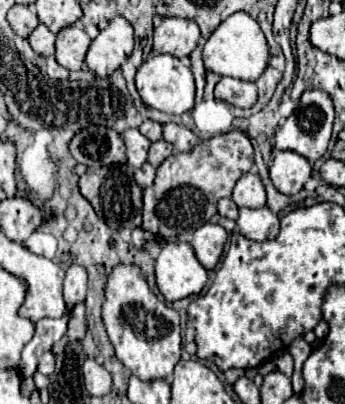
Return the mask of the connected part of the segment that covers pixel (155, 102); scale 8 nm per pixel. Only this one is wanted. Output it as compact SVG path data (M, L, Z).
M152 54L142 62L136 72L136 90L146 106L166 114L184 114L194 106L194 76L188 66L170 54Z

